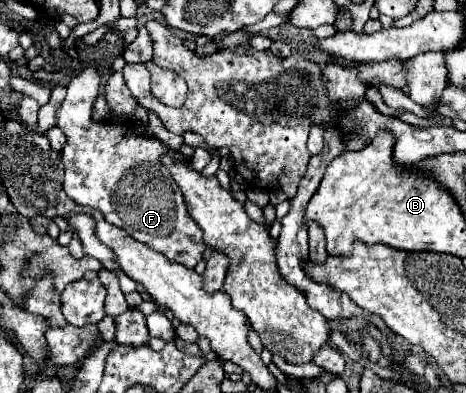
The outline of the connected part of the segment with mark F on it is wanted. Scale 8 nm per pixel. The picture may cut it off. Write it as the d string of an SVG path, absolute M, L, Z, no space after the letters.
M83 64L83 68L73 74L67 86L67 98L57 108L57 128L61 128L66 136L61 150L65 194L83 206L99 210L109 224L125 230L131 238L161 252L169 260L195 268L205 250L203 232L187 214L187 202L179 192L179 186L175 186L171 172L159 162L159 158L171 154L189 166L191 160L155 136L137 134L133 122L113 124L93 120L93 104L99 96L99 86L99 66Z

